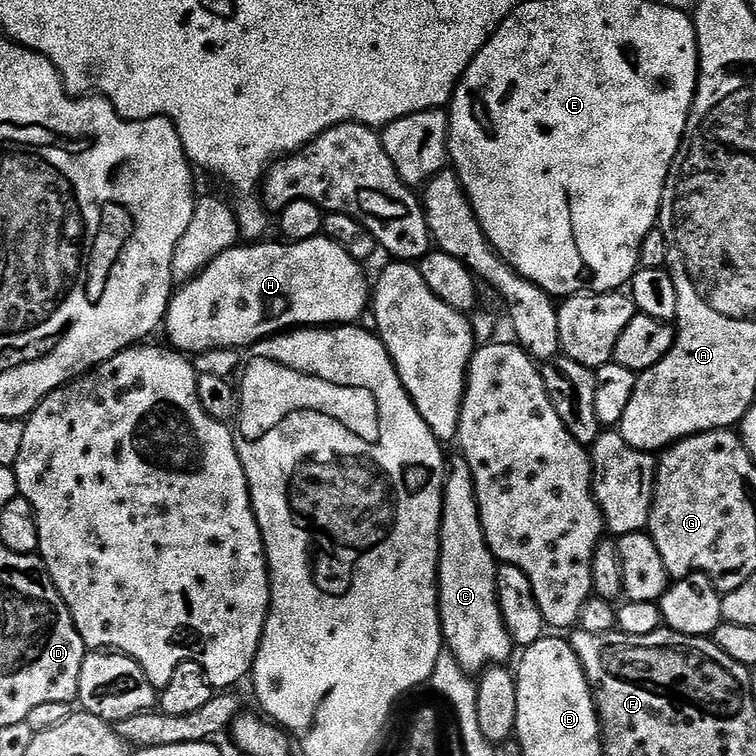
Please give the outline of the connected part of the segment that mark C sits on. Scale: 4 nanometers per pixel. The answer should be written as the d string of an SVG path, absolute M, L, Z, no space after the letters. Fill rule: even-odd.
M463 455L449 459L444 478L444 509L440 519L440 628L444 631L447 651L461 664L465 672L480 674L492 665L507 665L514 645L504 625L500 613L500 603L496 593L496 570L498 561L493 556L482 530L480 507L476 501L474 474L464 461Z

